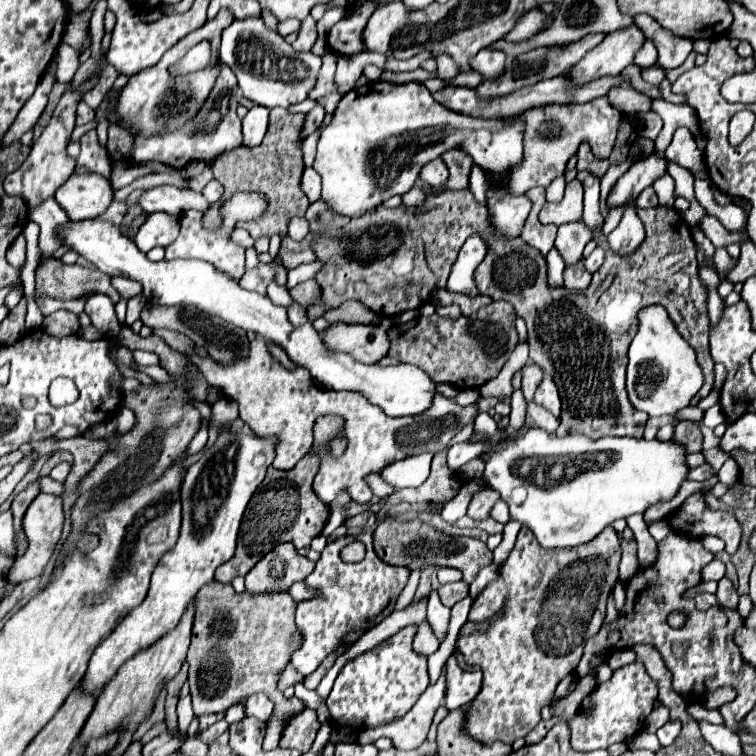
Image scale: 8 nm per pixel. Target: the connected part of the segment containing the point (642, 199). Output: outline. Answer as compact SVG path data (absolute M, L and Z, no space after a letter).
M645 188L637 198L639 208L649 208L649 206L657 206L657 204L659 204L659 198L657 198L657 192L653 188Z

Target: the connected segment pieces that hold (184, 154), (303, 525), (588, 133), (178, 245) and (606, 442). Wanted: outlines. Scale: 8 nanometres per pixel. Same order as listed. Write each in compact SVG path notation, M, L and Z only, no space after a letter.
M229 66L221 68L221 76L209 96L209 100L205 102L205 106L201 108L201 112L183 128L179 128L177 132L165 134L165 136L153 136L153 138L143 138L139 134L135 134L135 150L131 160L135 164L145 164L149 160L159 160L167 166L175 166L175 168L183 168L187 162L191 160L211 160L223 152L231 152L239 146L243 146L243 132L241 132L241 120L235 114L237 108L237 78L233 74L233 70Z
M309 452L291 470L277 470L269 466L265 480L255 490L253 500L245 510L239 540L237 540L237 550L233 558L227 560L217 570L217 576L215 576L217 580L231 582L233 576L249 572L249 568L261 558L261 554L265 554L267 550L273 550L281 542L293 542L295 548L305 548L311 544L315 536L323 532L329 518L329 506L323 504L311 488L313 478L319 470L317 464L319 464L319 456Z
M601 96L585 104L545 104L545 106L529 108L517 116L511 116L511 120L513 122L521 120L525 124L523 160L511 166L501 178L495 178L489 172L485 172L481 166L473 164L469 174L469 190L475 196L475 202L483 206L487 206L489 190L501 190L501 192L509 192L511 196L519 196L527 192L529 188L549 186L555 178L563 176L567 160L577 154L577 148L581 142L589 142L591 152L597 158L609 158L623 114L615 106L609 104L607 96Z
M197 210L183 212L181 214L181 234L173 244L169 244L165 248L165 258L167 260L171 260L171 258L199 258L199 260L213 264L215 268L221 268L221 272L233 276L235 280L239 280L245 272L243 270L245 268L245 248L229 242L231 230L233 230L231 224L223 224L217 232L209 232L201 226L201 212L197 212Z
M531 428L519 440L497 448L489 458L485 456L493 446L487 446L481 454L485 460L485 482L501 494L501 498L509 504L511 518L527 526L537 542L543 548L559 548L559 546L577 546L593 540L603 528L613 524L619 518L627 518L631 514L643 514L647 508L671 500L681 484L689 476L687 466L687 450L683 444L675 440L645 440L645 438L599 438L589 440L587 436L565 436L559 438L549 434L543 428Z

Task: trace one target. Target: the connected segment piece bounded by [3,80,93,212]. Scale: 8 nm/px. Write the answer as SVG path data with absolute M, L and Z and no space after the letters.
M89 80L89 82L85 82L79 90L75 90L75 92L69 92L69 90L67 90L67 92L63 94L63 98L59 100L59 104L57 104L57 108L55 108L55 112L53 112L51 122L47 124L47 128L43 130L43 134L41 134L41 136L37 138L37 142L33 144L29 158L27 158L15 172L11 172L11 174L5 178L5 184L3 184L3 186L5 186L5 192L7 192L9 196L17 196L17 198L25 200L29 212L31 212L35 206L39 206L43 200L53 198L53 196L55 196L55 190L57 190L57 188L73 174L73 170L75 170L75 160L65 154L65 148L67 148L69 136L71 136L73 126L75 126L75 108L77 108L77 102L83 98L83 92L85 92L87 88L91 88L91 84L93 84L93 82Z

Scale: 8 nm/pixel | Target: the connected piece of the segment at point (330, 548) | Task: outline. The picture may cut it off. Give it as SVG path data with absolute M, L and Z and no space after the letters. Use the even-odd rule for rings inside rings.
M361 532L355 536L347 534L327 542L315 566L315 572L303 580L317 594L309 600L295 602L295 624L301 642L291 654L291 664L297 668L297 672L309 676L323 662L323 658L335 654L341 646L349 646L349 642L345 642L345 636L349 632L369 630L369 622L375 620L381 612L387 612L391 602L399 598L401 590L407 586L409 574L409 568L385 564L375 554L371 532ZM353 540L361 540L367 546L367 554L359 564L347 564L339 558L339 550Z

